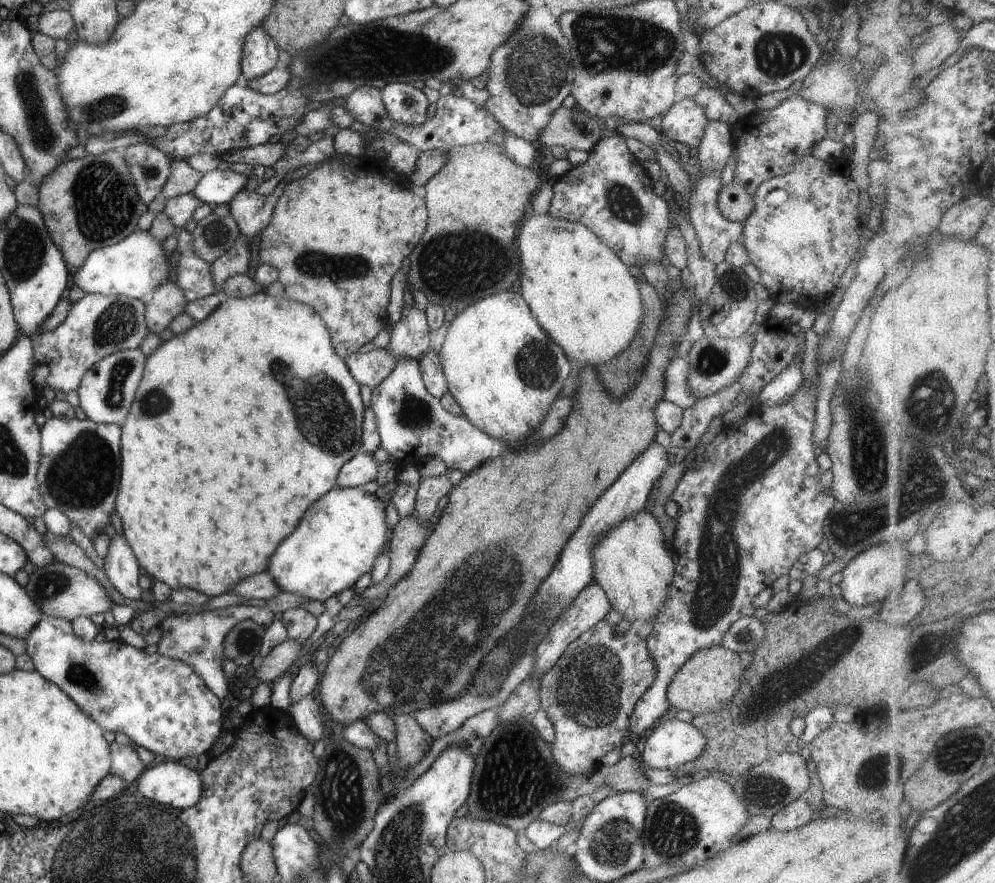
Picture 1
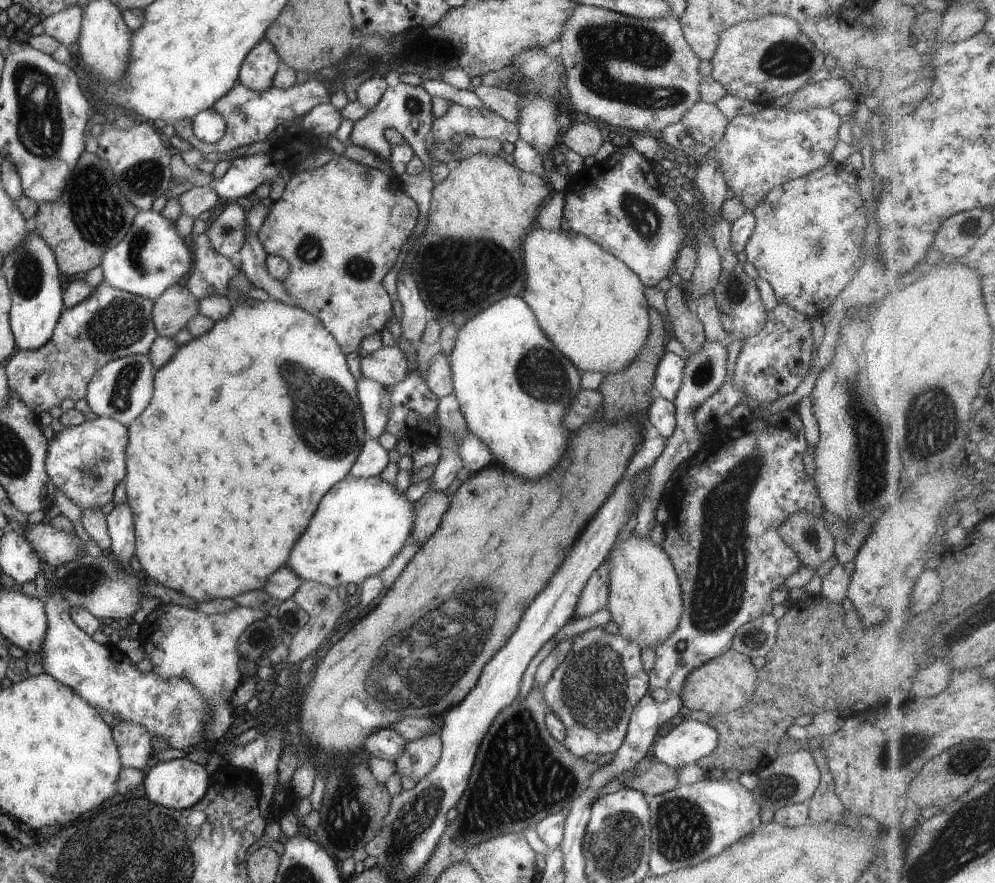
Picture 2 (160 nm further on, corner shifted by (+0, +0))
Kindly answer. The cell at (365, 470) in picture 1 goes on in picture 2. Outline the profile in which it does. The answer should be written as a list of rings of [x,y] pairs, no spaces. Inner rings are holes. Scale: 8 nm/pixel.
[[[365,439],[357,458],[344,478],[374,477],[381,473],[387,463],[387,451],[378,443],[378,440]]]

